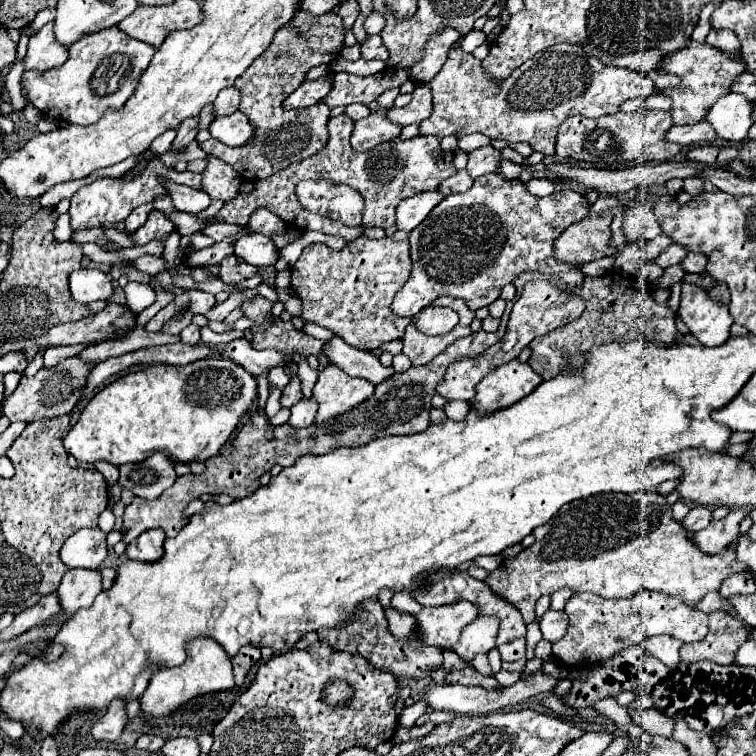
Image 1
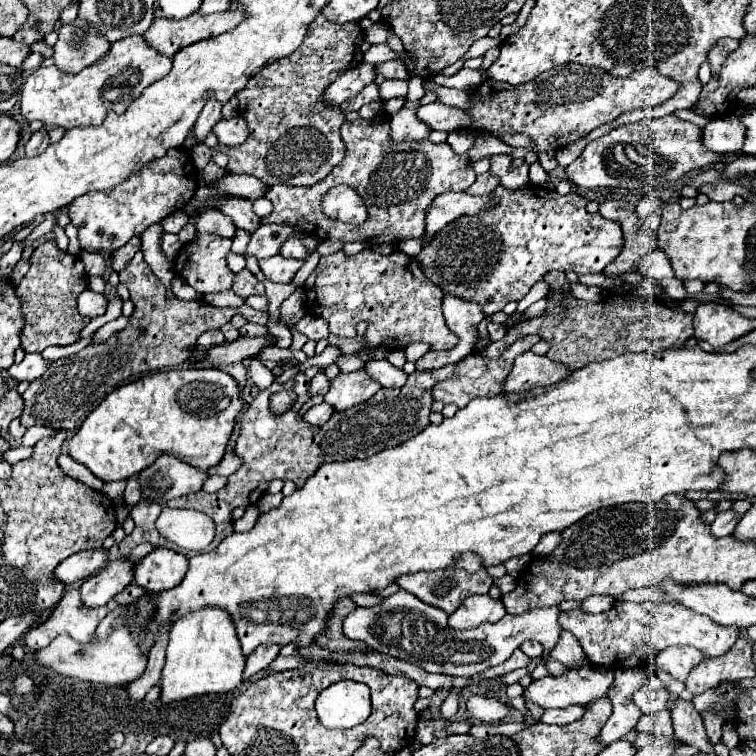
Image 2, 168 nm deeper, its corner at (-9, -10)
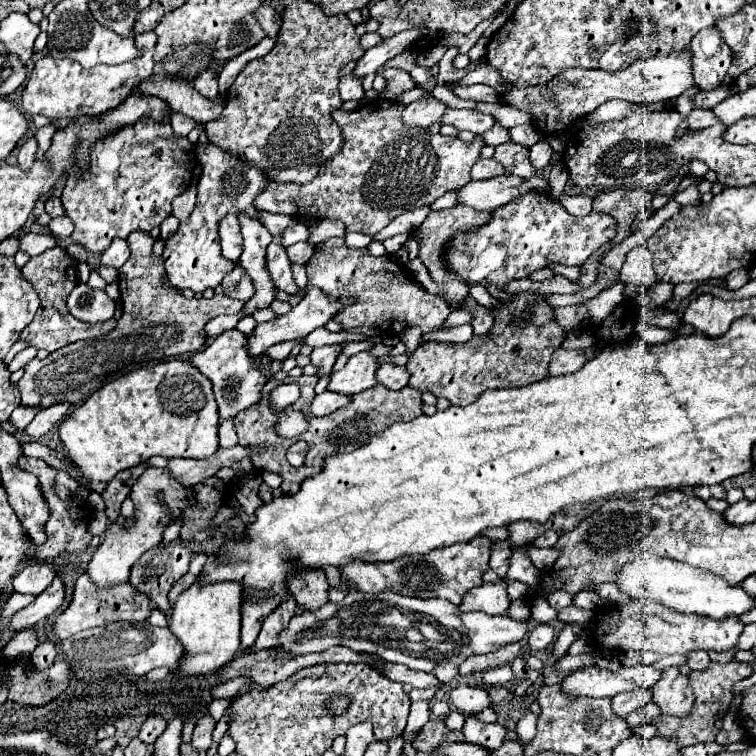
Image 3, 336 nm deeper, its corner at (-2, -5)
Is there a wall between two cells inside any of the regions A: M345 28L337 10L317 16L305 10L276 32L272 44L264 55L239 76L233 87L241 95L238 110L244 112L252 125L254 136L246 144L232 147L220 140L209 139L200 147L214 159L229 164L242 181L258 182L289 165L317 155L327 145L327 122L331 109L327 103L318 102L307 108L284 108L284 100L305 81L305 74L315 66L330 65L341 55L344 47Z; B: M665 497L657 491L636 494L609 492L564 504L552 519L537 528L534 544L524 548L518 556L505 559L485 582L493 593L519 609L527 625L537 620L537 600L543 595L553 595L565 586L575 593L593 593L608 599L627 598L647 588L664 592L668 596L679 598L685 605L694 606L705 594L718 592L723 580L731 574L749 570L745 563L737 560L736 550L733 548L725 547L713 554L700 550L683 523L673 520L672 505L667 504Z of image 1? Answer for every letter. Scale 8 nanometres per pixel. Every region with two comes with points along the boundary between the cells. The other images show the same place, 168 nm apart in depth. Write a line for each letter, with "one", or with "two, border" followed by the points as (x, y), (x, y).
A: one
B: one

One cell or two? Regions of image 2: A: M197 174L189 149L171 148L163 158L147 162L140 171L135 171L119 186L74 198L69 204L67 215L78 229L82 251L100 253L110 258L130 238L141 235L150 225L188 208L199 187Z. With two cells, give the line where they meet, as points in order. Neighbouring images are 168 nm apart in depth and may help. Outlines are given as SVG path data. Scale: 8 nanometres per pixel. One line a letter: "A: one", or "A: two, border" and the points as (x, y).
A: one

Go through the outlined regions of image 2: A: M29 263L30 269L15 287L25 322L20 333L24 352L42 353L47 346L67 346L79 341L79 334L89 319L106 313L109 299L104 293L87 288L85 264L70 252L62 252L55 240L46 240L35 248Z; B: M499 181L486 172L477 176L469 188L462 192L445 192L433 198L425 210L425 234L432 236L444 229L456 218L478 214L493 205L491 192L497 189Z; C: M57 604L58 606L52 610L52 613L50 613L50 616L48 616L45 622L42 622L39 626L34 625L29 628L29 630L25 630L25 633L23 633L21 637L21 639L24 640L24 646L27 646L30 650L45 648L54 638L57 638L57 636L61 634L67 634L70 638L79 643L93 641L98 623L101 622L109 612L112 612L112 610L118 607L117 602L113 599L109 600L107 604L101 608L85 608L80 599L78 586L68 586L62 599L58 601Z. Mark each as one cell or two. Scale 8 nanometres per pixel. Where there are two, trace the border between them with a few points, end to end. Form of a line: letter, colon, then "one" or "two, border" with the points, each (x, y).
A: two, border (86, 288), (77, 296), (76, 306), (77, 310), (88, 319)
B: two, border (465, 190), (467, 193), (474, 195), (490, 195)
C: one

